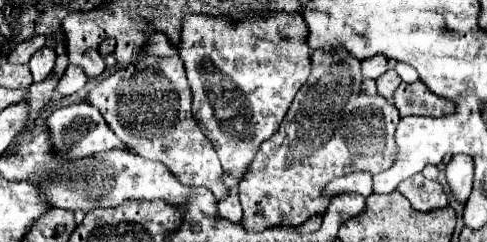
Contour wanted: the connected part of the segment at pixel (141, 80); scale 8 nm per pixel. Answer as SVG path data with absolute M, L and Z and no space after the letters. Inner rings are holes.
M147 57L145 63L123 67L101 79L85 95L85 101L101 111L131 153L165 163L181 183L207 187L217 201L229 195L221 179L223 171L217 153L191 115L191 95L181 57Z

